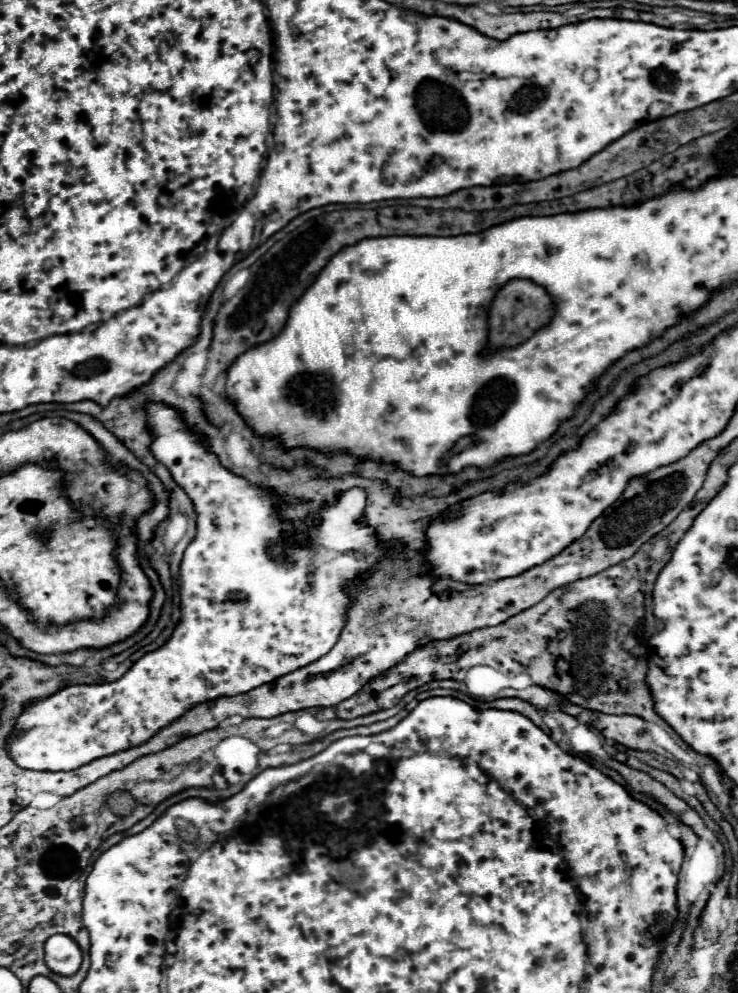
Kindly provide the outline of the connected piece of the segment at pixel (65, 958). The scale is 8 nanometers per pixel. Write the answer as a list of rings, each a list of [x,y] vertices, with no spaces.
[[[55,934],[45,942],[45,964],[51,972],[73,976],[81,966],[81,950],[69,936]]]

